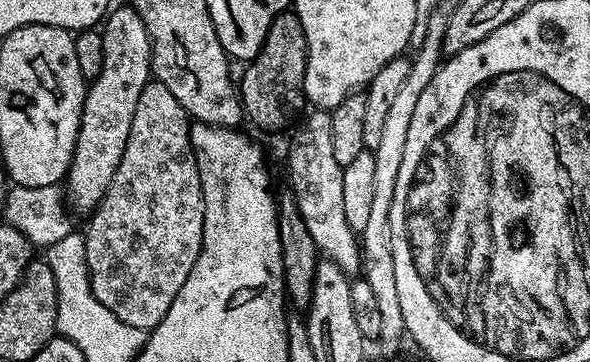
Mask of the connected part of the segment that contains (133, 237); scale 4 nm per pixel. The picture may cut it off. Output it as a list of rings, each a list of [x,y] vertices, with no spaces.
[[[147,83],[144,93],[140,93],[140,101],[136,101],[124,157],[120,157],[120,165],[104,197],[89,216],[90,224],[84,227],[84,258],[96,301],[100,301],[104,309],[116,313],[124,325],[136,325],[136,329],[147,333],[154,330],[168,309],[172,309],[172,301],[176,301],[176,293],[180,293],[184,281],[188,281],[188,273],[192,273],[192,265],[196,265],[202,248],[204,197],[190,144],[190,124],[180,101],[168,93],[164,84]]]

